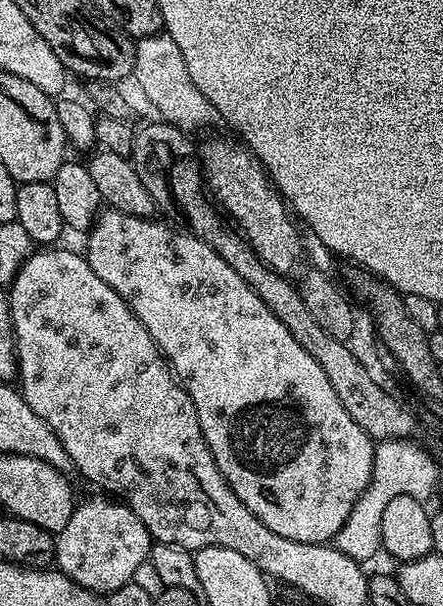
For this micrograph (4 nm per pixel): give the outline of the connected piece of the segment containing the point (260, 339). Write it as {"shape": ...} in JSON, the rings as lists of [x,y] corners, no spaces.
{"shape":[[[112,209],[102,210],[87,232],[89,240],[83,248],[85,259],[91,269],[95,269],[96,275],[102,281],[107,281],[107,285],[111,285],[111,289],[115,289],[119,297],[123,297],[131,313],[139,317],[143,329],[151,333],[155,345],[181,383],[181,388],[191,397],[195,413],[199,417],[199,429],[203,429],[203,437],[215,457],[219,473],[227,481],[235,497],[239,497],[239,501],[243,501],[243,505],[247,505],[247,509],[251,509],[251,513],[255,513],[255,517],[259,517],[259,521],[263,521],[263,525],[267,525],[271,533],[279,533],[279,537],[304,543],[329,543],[347,521],[361,491],[370,483],[374,440],[370,439],[367,433],[363,433],[363,429],[359,429],[355,421],[351,421],[351,413],[343,409],[343,401],[339,401],[335,389],[331,389],[331,381],[327,381],[323,365],[319,365],[319,361],[315,361],[315,357],[311,357],[311,353],[307,353],[307,349],[303,349],[303,345],[299,345],[299,341],[291,337],[291,329],[287,329],[287,325],[283,325],[283,321],[275,317],[273,307],[257,296],[255,289],[243,277],[239,277],[227,261],[199,236],[190,235],[188,231],[178,229],[168,222],[156,223],[155,220],[156,218],[144,215],[128,215]]]}

